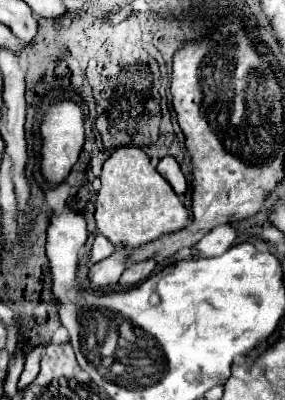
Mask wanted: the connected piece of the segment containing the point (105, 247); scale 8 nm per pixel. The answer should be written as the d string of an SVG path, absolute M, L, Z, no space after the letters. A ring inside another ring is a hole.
M97 235L97 237L95 237L95 241L93 241L93 247L91 247L89 261L91 261L91 263L99 263L99 261L107 259L113 251L115 251L115 247L107 241L107 237Z

